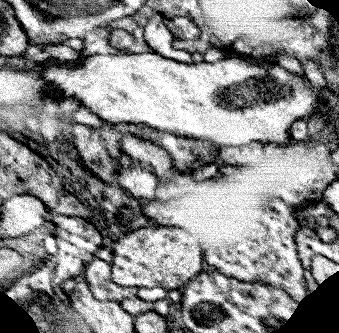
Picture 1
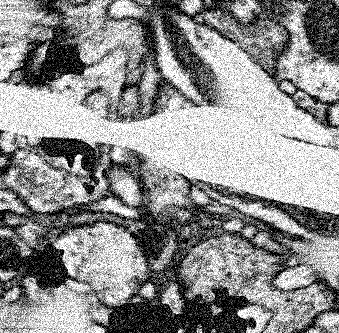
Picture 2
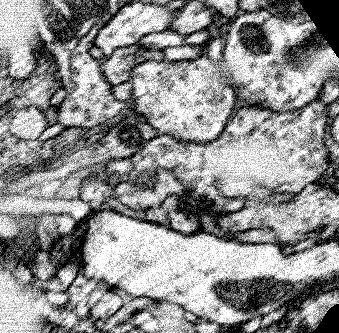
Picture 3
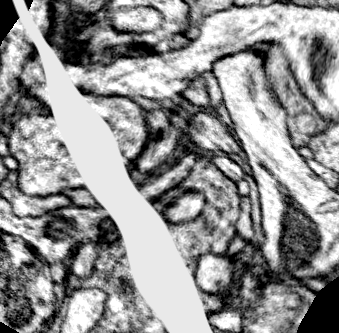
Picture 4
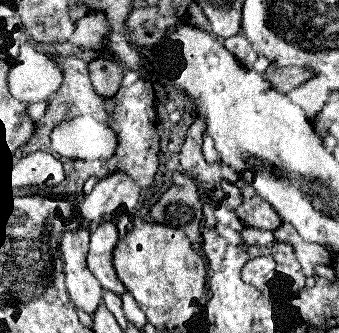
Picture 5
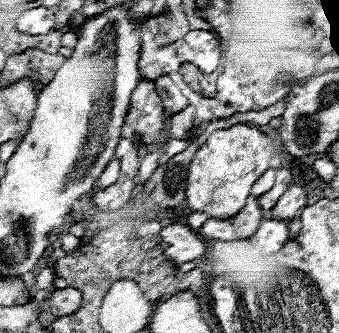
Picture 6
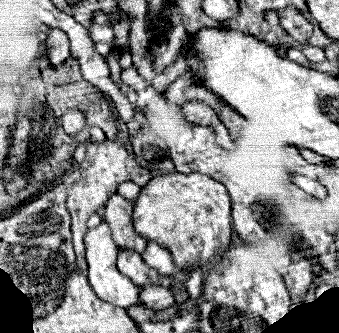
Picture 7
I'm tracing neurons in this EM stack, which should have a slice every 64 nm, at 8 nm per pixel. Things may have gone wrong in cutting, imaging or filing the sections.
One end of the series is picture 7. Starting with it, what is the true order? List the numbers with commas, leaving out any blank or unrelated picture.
7, 3, 1, 5, 6, 2, 4

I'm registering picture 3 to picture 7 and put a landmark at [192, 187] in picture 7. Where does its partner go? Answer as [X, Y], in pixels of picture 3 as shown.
[181, 125]

